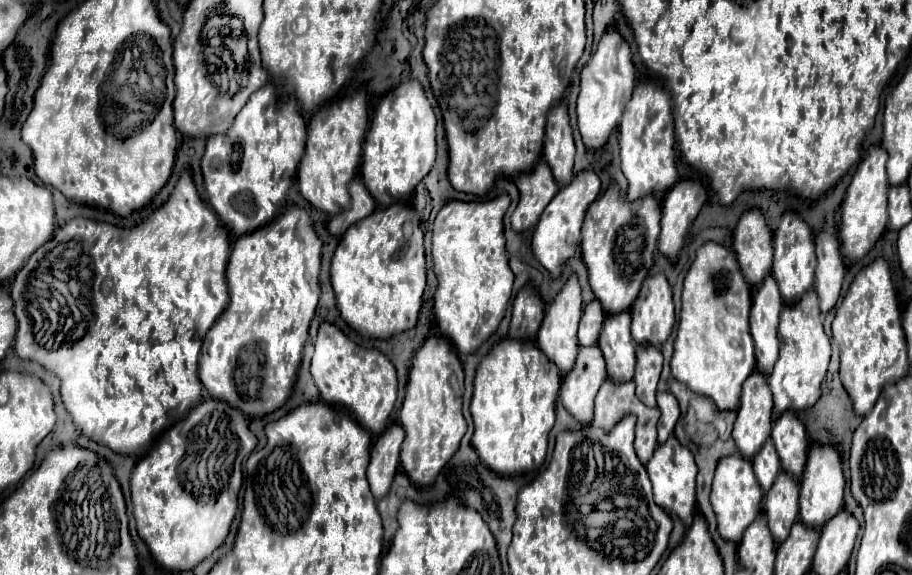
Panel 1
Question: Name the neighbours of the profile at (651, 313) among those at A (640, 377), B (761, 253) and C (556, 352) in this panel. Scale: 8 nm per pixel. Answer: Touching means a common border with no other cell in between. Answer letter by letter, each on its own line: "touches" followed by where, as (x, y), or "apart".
A: touches (649, 343)
B: apart
C: apart

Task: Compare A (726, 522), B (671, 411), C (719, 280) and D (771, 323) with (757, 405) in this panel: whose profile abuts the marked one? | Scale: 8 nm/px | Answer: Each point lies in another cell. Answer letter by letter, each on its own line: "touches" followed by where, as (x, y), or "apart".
A: touches (743, 456)
B: apart
C: touches (741, 388)
D: touches (762, 371)

